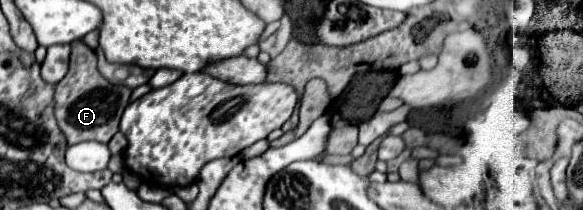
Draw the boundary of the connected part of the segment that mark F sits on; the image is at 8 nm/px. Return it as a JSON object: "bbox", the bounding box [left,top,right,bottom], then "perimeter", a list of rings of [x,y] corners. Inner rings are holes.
{"bbox":[55,41,131,145],"perimeter":[[[83,41],[71,43],[71,65],[69,73],[61,83],[55,85],[55,117],[69,145],[81,141],[109,143],[119,131],[119,119],[129,105],[131,89],[125,85],[109,83],[97,69],[97,55]]]}

